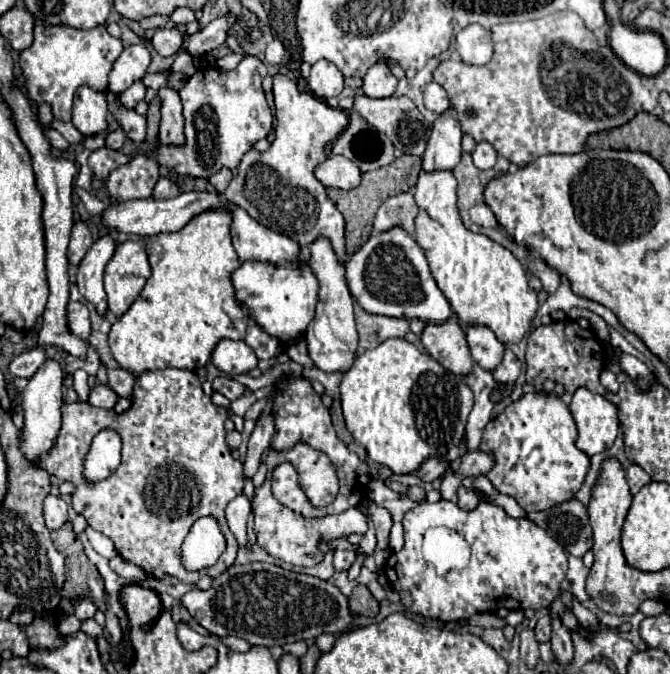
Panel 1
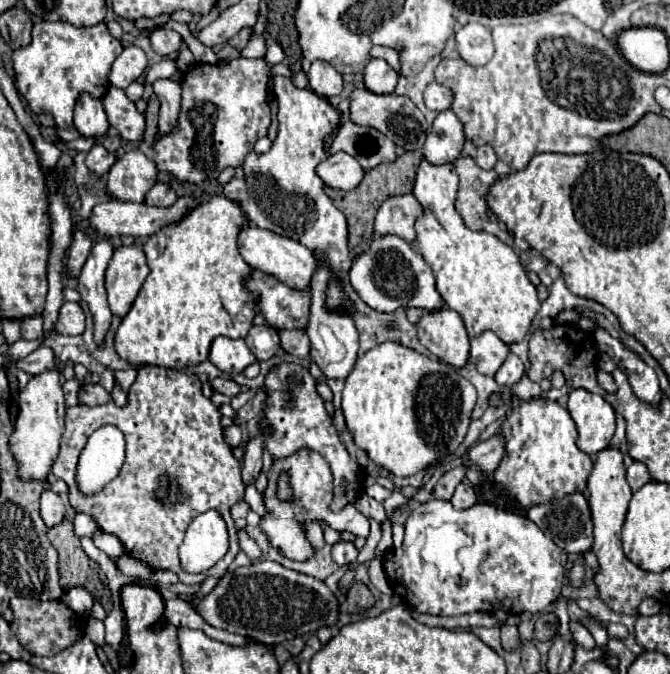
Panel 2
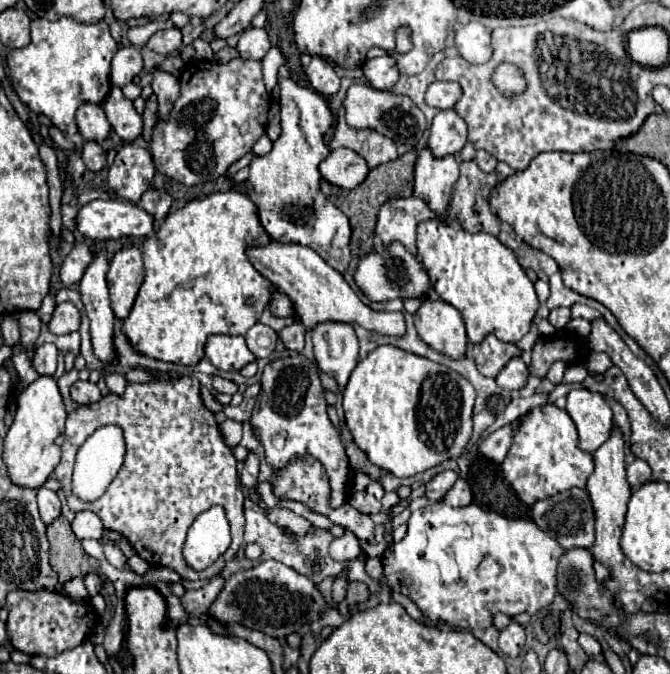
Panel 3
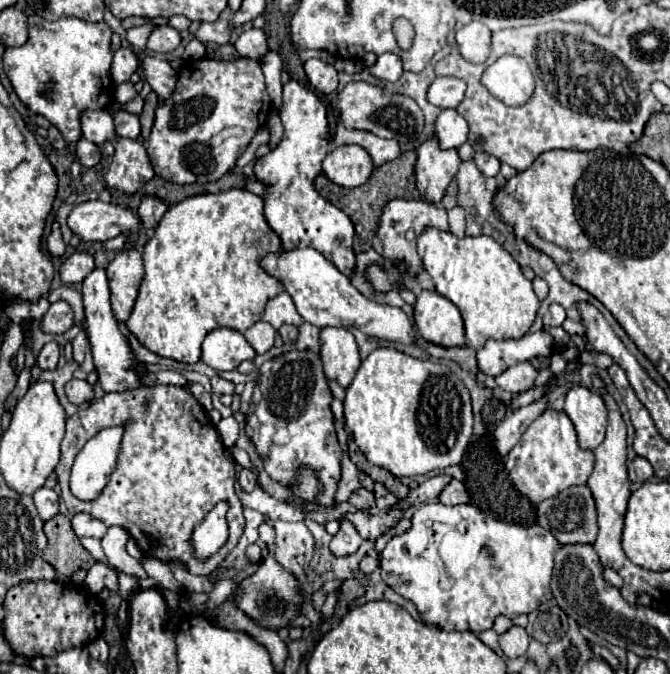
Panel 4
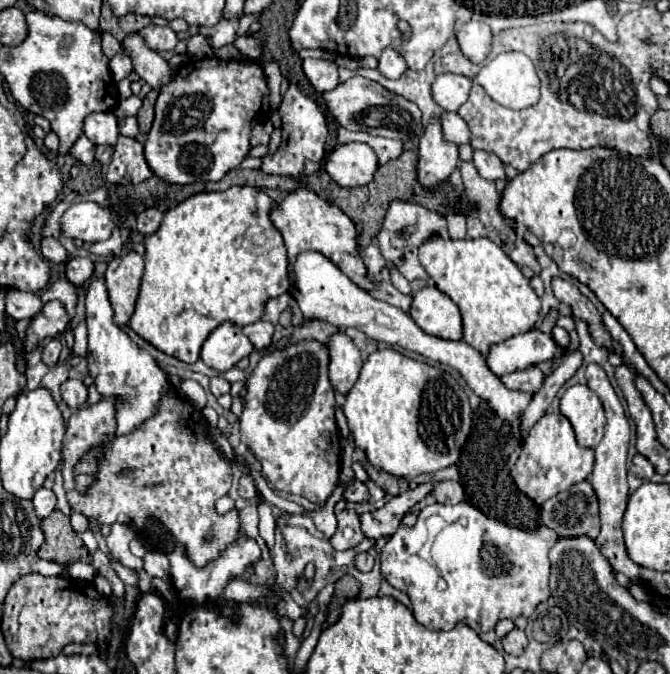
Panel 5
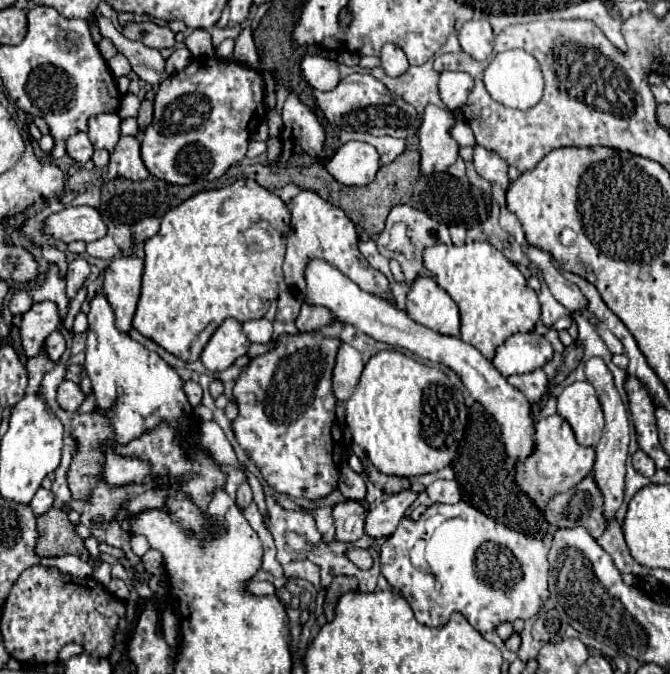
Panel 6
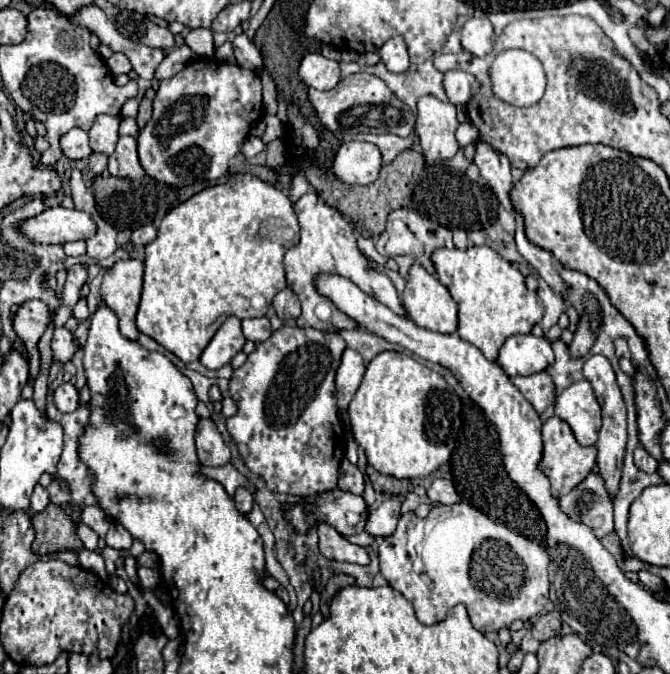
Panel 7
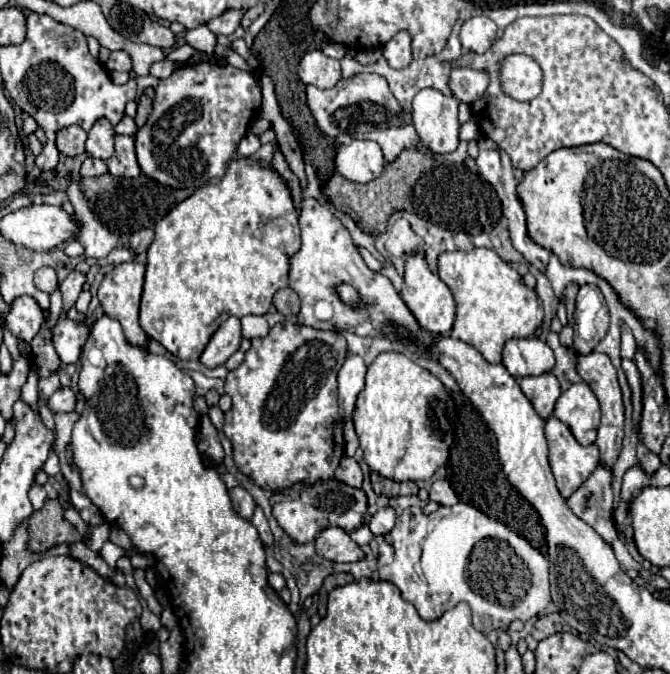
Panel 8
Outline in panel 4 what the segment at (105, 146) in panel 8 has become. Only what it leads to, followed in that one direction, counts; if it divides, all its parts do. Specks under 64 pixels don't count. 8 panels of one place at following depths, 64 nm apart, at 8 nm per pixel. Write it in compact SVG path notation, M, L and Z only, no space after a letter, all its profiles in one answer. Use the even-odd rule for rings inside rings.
M88 110L82 116L82 136L94 144L112 142L116 138L114 120L108 110Z

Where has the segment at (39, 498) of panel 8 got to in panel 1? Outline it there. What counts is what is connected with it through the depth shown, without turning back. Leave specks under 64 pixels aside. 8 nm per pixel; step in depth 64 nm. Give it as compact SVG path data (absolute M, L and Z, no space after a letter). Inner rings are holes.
M48 494L44 498L44 520L48 530L56 530L64 526L64 522L68 520L68 506L60 496Z

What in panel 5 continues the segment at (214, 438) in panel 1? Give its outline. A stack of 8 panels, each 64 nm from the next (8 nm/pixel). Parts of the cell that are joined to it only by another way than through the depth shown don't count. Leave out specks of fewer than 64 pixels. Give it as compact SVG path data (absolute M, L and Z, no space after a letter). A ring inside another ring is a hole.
M170 392L160 402L156 416L146 420L136 428L136 432L116 436L114 426L116 408L112 408L112 400L100 400L98 404L80 408L70 416L62 448L62 474L72 510L84 516L94 516L102 524L130 524L138 536L150 540L146 542L150 548L160 548L160 542L152 540L146 530L148 520L156 518L186 548L196 566L212 562L230 542L236 540L240 518L238 510L230 510L224 516L214 510L214 502L230 490L232 464L210 442L208 424L200 416L200 410L176 392ZM100 444L104 448L104 460L98 462L96 480L86 492L78 492L74 486L74 466L88 448ZM126 468L130 472L120 476Z

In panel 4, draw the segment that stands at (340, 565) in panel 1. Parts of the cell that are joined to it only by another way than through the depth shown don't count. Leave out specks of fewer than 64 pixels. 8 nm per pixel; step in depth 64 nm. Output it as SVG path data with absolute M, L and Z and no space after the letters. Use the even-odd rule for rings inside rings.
M340 520L340 530L336 536L332 536L330 550L336 556L346 556L346 554L354 554L360 544L362 544L362 536L354 528L354 524L348 520Z

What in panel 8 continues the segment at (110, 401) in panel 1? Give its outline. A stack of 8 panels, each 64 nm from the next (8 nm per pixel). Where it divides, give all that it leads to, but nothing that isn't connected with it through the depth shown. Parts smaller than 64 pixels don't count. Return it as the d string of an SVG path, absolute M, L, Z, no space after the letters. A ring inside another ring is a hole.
M58 388L50 398L48 398L48 408L58 414L58 412L72 412L76 404L76 394L70 388Z

